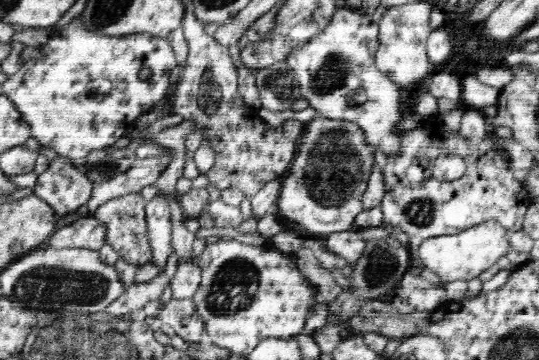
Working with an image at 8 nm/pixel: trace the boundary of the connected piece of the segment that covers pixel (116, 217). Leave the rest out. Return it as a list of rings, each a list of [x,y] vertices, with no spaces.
[[[140,192],[120,195],[104,202],[96,208],[95,217],[100,222],[106,223],[107,243],[118,252],[122,259],[128,264],[139,267],[142,264],[150,263],[152,258],[151,243],[148,234],[147,222],[145,219],[145,202]]]

